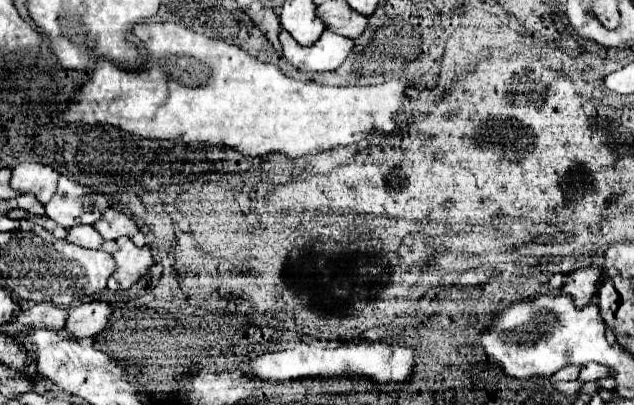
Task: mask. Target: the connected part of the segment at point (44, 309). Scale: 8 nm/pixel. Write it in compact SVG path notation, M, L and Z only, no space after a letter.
M41 303L41 305L35 305L31 307L27 313L19 313L17 315L17 323L25 325L25 327L45 327L45 329L63 329L65 325L65 317L67 317L67 311L65 309L59 309L59 307L53 307L49 303Z

